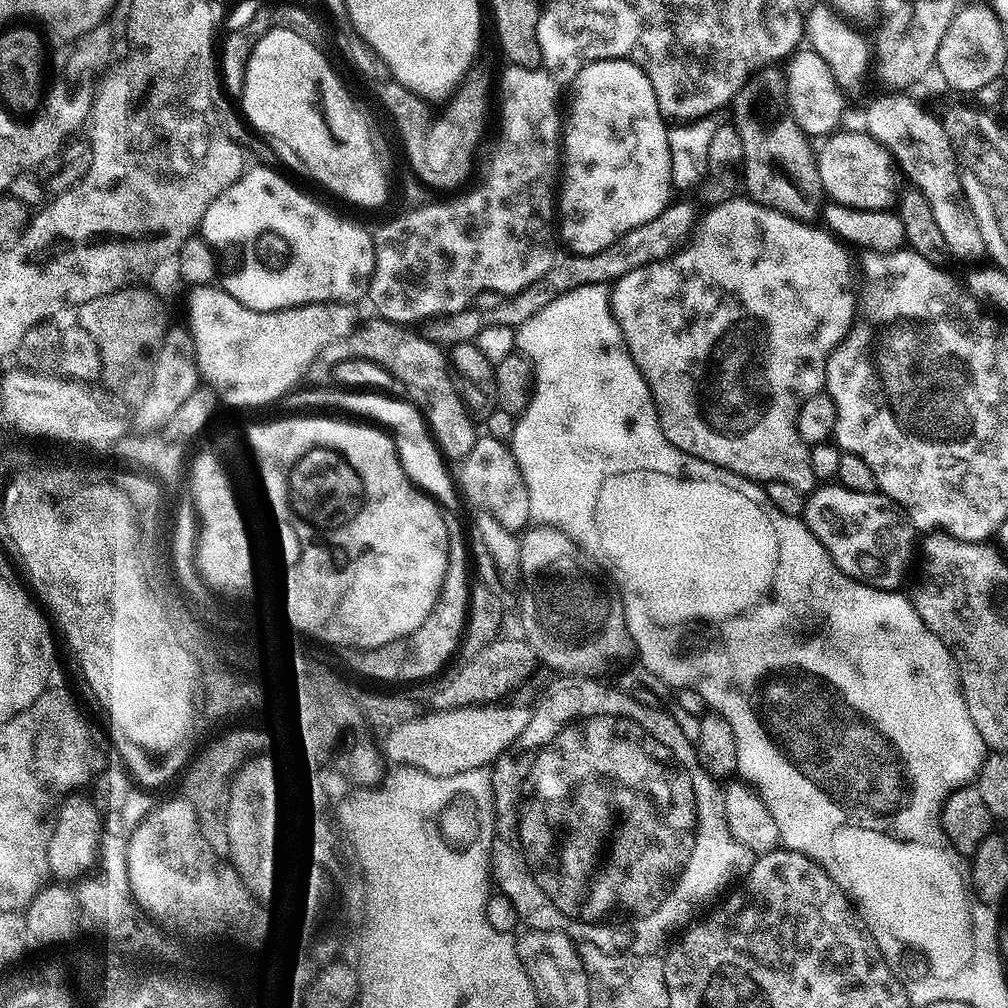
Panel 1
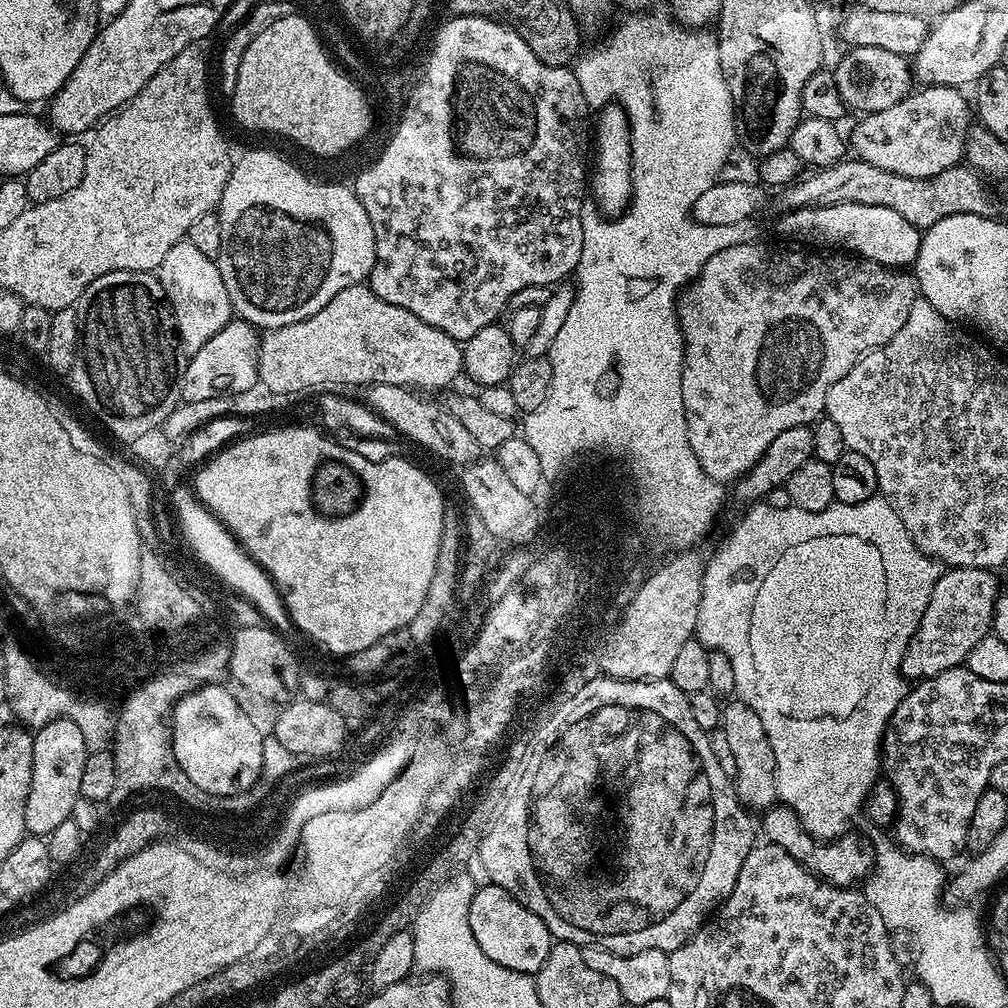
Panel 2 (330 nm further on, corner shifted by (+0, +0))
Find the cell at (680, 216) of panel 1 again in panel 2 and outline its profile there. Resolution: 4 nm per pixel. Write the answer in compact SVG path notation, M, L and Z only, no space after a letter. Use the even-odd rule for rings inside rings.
M845 158L811 173L809 180L793 183L780 196L785 209L815 206L825 208L831 204L861 204L862 206L886 206L894 214L902 214L921 230L934 226L942 218L954 214L978 214L991 217L996 202L988 190L985 177L968 166L948 168L942 174L930 178L906 178L902 174L890 174L890 170L880 170L870 166L870 162L859 158ZM852 159L852 160L851 160Z

